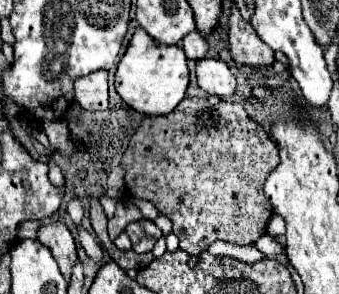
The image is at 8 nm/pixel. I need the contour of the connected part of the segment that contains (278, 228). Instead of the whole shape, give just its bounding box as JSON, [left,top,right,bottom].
[266,214,284,236]

